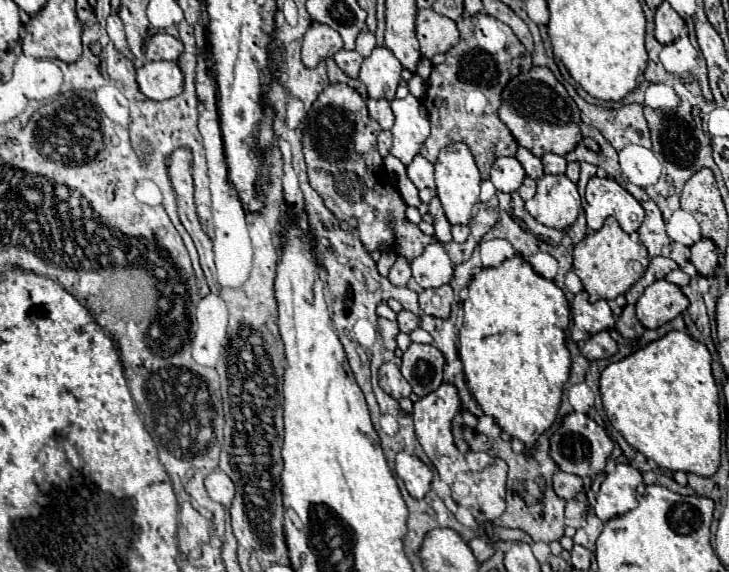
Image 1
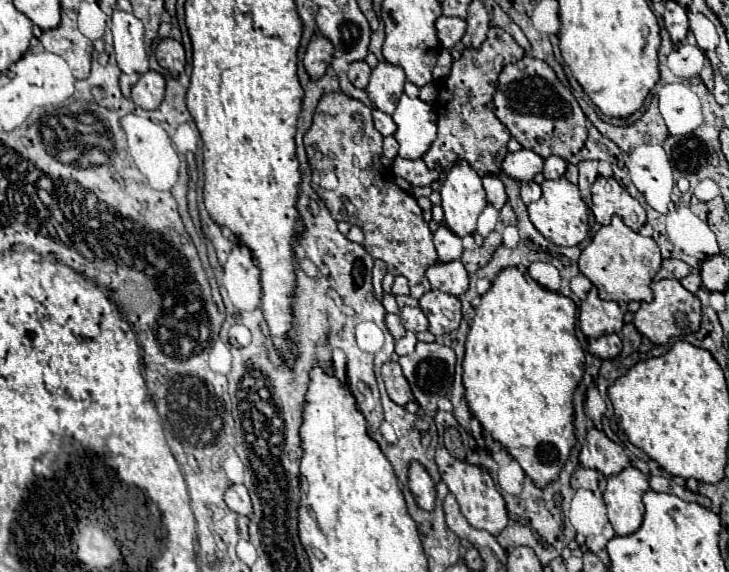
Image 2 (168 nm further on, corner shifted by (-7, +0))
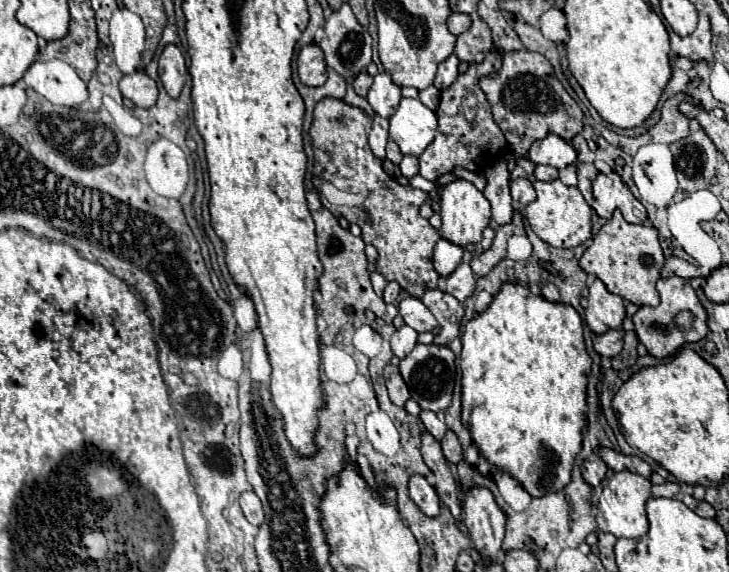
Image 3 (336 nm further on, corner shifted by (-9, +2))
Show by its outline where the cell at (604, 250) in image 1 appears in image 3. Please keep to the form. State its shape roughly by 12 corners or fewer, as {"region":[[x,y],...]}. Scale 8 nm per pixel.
{"region":[[621,211],[579,259],[611,293],[659,305],[657,229]]}

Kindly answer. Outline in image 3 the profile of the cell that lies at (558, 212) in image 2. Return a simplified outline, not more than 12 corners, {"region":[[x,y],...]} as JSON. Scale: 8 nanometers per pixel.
{"region":[[535,181],[525,215],[539,239],[571,249],[591,237],[577,187]]}

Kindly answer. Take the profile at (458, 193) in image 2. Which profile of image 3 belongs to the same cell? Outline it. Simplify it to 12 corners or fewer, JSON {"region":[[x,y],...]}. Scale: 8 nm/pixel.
{"region":[[469,181],[441,193],[441,237],[479,243],[491,207]]}

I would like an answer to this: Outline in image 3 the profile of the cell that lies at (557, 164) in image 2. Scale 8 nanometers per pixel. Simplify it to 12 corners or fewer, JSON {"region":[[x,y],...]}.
{"region":[[537,165],[535,177],[539,181],[557,179],[557,169]]}

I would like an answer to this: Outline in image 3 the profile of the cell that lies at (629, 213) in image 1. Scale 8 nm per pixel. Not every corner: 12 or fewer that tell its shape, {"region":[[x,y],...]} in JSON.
{"region":[[617,173],[593,181],[593,209],[609,219],[619,209],[629,223],[643,223],[647,209]]}

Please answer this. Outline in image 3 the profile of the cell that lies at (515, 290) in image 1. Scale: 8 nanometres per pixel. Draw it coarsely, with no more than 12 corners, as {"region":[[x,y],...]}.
{"region":[[505,283],[461,335],[461,421],[531,497],[571,481],[583,321]]}

